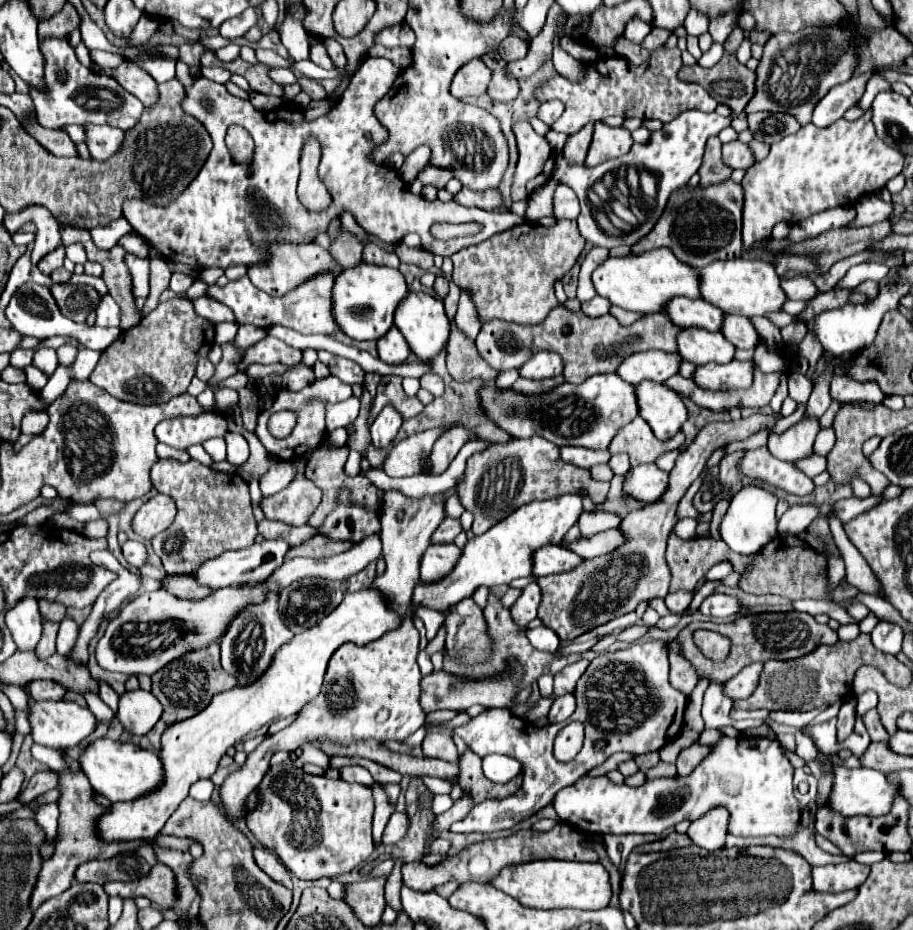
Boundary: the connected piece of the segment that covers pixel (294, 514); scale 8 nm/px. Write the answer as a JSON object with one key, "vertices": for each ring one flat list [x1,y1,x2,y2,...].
{"vertices":[[300,459,296,464,298,469,302,469,302,473,297,474,291,486,273,494,273,498,263,498,261,510,269,520,279,520,291,526,303,526,307,518,313,514,313,510,319,506,321,490,305,478,306,461]]}

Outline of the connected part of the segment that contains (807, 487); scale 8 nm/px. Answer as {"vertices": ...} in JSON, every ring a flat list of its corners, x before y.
{"vertices":[[767,446,757,450,747,450,741,460,741,474,755,478,757,482,773,484,789,494,805,496,813,492,813,480,805,476,793,462,777,460]]}

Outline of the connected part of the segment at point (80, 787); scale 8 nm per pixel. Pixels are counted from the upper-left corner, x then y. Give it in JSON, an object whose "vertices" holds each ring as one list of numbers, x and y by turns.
{"vertices":[[61,752,61,756,65,758,67,762,67,770,65,772,59,772,59,810,61,810,61,816,59,816,59,830,63,830,63,842,59,842,59,850,55,852,55,858,47,860,45,866,41,868,39,872,39,878,37,878,37,884,33,888,33,894,31,894,31,910,35,912,45,900,65,892,71,882,73,882,73,874,75,874,75,868,87,860,107,860,111,858,113,854,121,854,121,852,133,852,139,844,149,844,149,842,119,842,119,844,111,844,111,846,99,846,99,840,95,840,91,834,91,818,95,818,95,814,101,814,103,812,103,806,95,804,91,800,91,784,87,782,87,778,83,776,83,772,79,770,79,762,69,758,67,752]]}

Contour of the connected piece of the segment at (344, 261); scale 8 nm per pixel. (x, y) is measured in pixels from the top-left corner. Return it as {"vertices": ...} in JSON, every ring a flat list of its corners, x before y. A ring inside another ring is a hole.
{"vertices":[[335,216,327,228,331,242,331,256,333,260,337,260,337,264,341,266,355,266,361,262,361,252,363,252,363,244,355,234,349,232,341,232,341,218]]}

